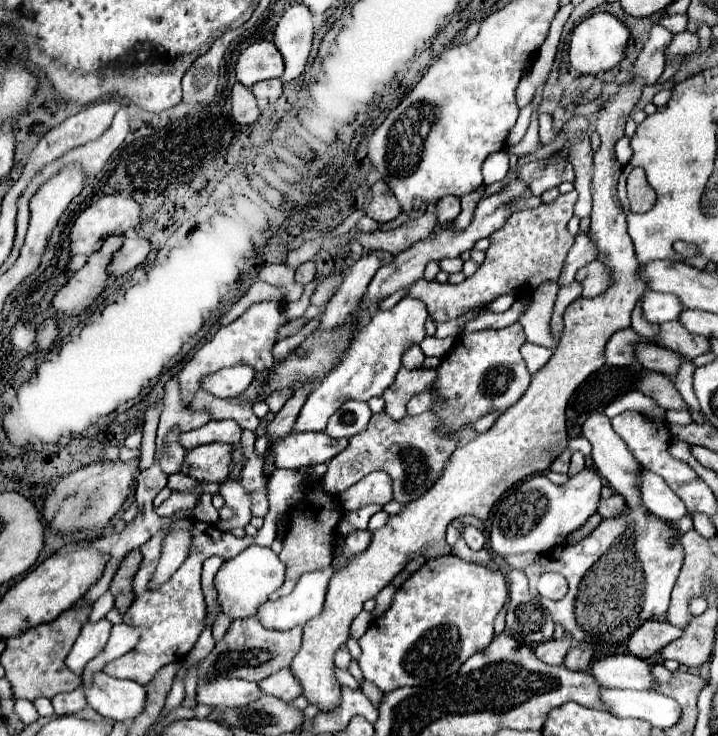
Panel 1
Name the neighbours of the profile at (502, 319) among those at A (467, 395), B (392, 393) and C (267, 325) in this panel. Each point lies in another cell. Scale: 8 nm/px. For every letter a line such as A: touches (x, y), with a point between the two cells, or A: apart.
A: touches (488, 328)
B: apart
C: apart

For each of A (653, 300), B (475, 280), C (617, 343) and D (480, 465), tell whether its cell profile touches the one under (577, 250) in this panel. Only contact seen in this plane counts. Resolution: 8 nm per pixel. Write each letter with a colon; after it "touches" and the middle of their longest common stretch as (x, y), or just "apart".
A: apart
B: touches (565, 259)
C: apart
D: touches (593, 244)

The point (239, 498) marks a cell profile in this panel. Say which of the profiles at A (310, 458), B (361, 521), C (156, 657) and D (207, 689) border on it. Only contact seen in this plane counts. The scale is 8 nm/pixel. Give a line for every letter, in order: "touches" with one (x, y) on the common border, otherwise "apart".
A: apart
B: apart
C: touches (222, 528)
D: apart

